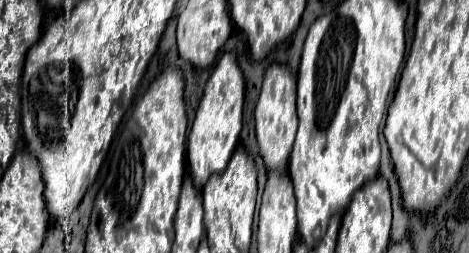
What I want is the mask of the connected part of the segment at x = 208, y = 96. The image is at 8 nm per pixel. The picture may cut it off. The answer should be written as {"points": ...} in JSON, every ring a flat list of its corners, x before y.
{"points":[[224,53,206,83,192,131,188,135,188,165,196,189,202,189,204,183,210,179,210,175,224,171,224,167,228,165,228,159,232,157,232,151,236,149,242,131,242,111,244,111,242,71,236,63,234,53]]}

